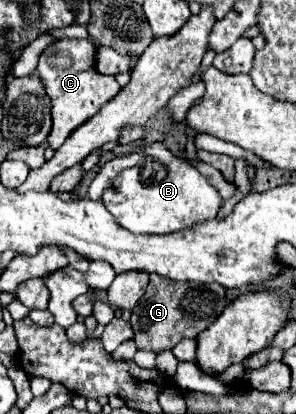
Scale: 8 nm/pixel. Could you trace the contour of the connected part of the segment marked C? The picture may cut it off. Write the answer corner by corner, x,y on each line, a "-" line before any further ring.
63,38
57,40
55,44
47,46
43,54
39,56
39,76
45,86
47,96
51,98
53,104
53,128
49,134
49,146
55,150
65,142
65,138
79,126
83,124
89,116
97,114
99,108
111,100
121,86
113,76
105,76
97,72
95,68
95,58
97,58
97,46
91,40
71,40

